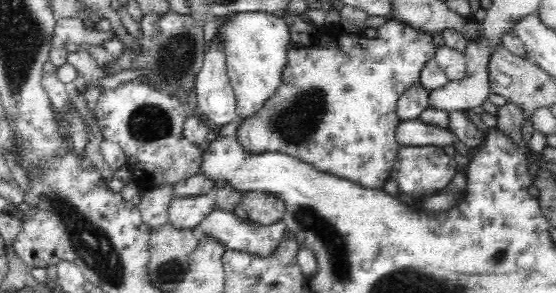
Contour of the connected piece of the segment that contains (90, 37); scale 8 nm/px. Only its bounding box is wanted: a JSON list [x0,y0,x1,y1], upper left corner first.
[54,17,115,45]

